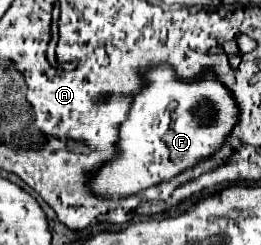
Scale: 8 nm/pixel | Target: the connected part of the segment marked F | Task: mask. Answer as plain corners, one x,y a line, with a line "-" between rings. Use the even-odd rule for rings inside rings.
155,63
139,73
145,83
133,95
127,119
119,123
117,153
113,159
97,167
87,179
87,187
101,199
125,199
153,185
171,181
185,169
195,167
203,159
215,155
239,123
239,103
229,87
219,81
215,71
203,71
195,81
183,81
171,63
-
211,103
217,109
217,123
201,127
193,115
195,107

